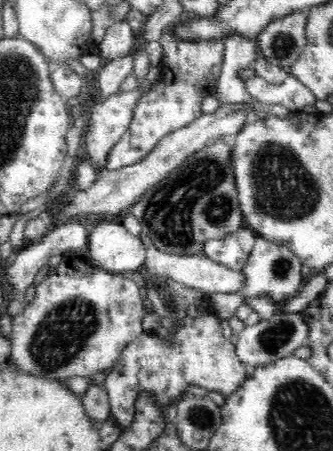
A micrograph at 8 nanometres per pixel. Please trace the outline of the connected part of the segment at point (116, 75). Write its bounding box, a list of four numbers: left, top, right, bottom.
[96,54,133,99]

